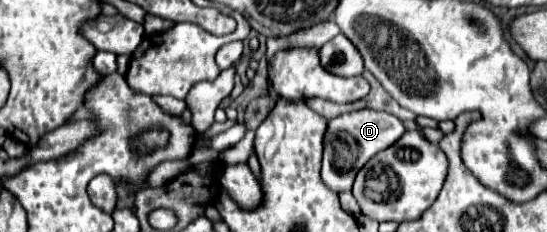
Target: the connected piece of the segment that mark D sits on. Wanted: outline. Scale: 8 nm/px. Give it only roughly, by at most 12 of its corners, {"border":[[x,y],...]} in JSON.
{"border":[[360,109],[328,121],[322,179],[334,189],[404,125],[386,111]]}

